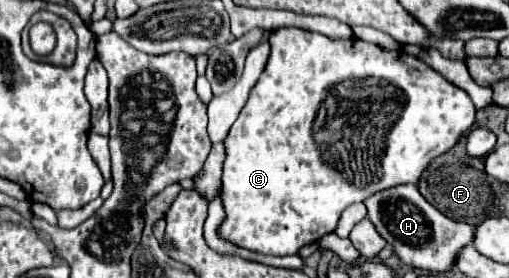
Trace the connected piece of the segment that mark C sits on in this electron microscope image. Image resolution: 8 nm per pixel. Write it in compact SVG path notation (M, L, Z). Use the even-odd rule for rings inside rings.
M278 28L268 38L270 44L270 56L268 64L254 86L248 104L240 112L238 120L232 124L224 146L226 146L226 160L222 166L222 204L226 210L226 218L220 226L220 236L224 240L230 240L236 246L256 250L262 254L274 254L274 256L286 256L296 254L302 246L312 244L320 240L324 234L334 232L340 214L346 206L354 202L364 202L374 192L382 192L386 188L398 186L398 184L418 184L422 172L428 168L428 164L442 156L446 150L454 146L466 134L474 124L476 108L470 100L470 96L444 80L436 70L432 70L428 64L424 64L420 58L410 56L406 52L390 52L382 50L376 44L350 38L350 40L332 40L328 36L322 36L318 32L302 30L302 28Z

